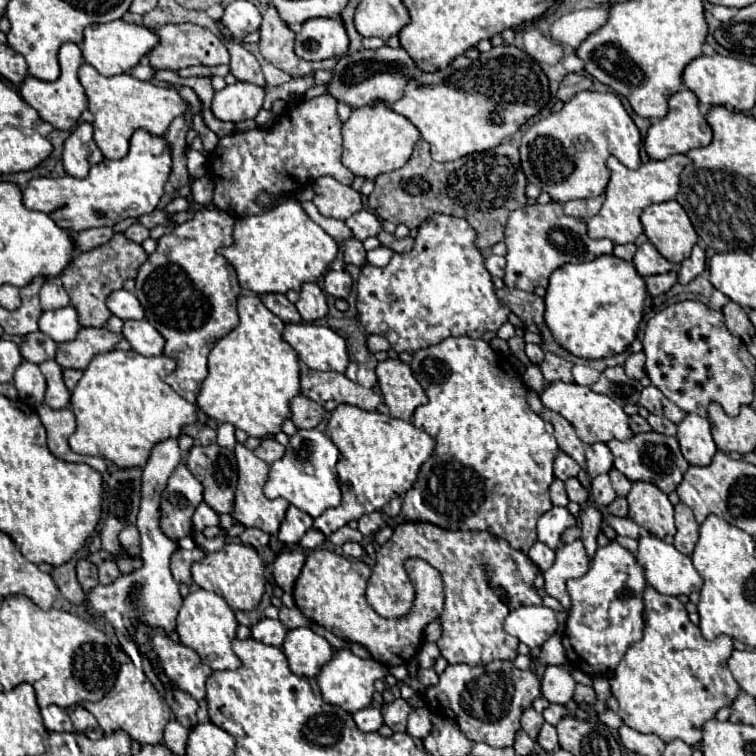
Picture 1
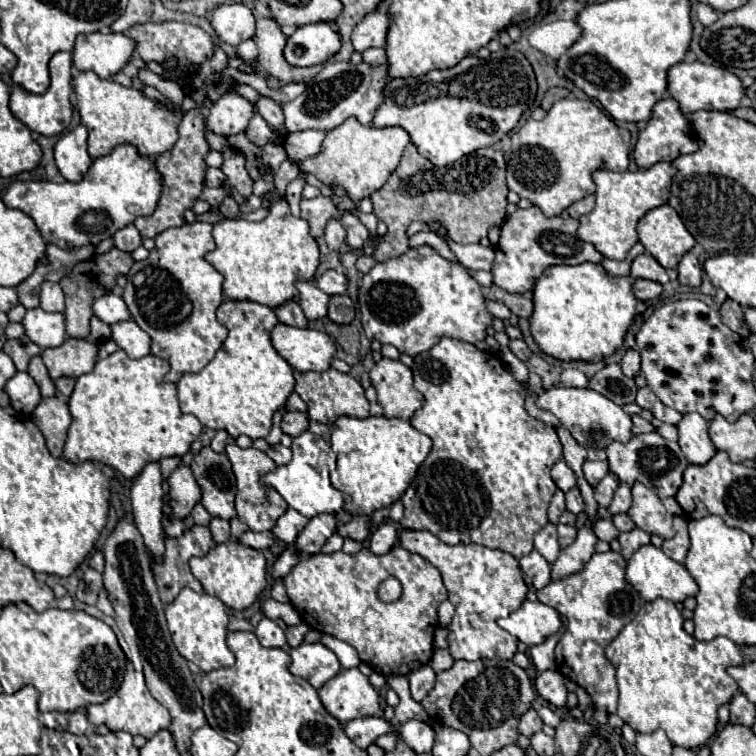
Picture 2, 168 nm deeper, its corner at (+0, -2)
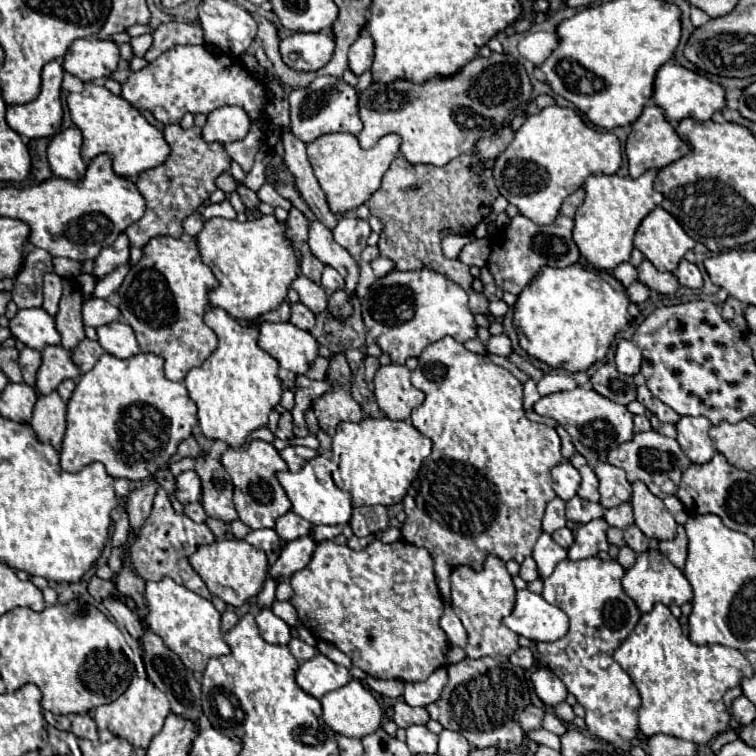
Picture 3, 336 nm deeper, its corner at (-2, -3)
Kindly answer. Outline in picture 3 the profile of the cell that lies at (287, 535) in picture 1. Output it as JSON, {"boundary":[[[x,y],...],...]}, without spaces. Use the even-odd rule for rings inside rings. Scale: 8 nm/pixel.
{"boundary":[[[289,511],[289,513],[285,513],[283,517],[279,517],[277,519],[277,523],[275,523],[275,531],[277,531],[277,535],[283,539],[283,541],[293,541],[293,539],[297,539],[297,537],[303,537],[303,535],[307,535],[309,531],[311,531],[311,523],[309,521],[305,521],[303,517],[299,517],[297,513],[293,513],[293,511]]]}

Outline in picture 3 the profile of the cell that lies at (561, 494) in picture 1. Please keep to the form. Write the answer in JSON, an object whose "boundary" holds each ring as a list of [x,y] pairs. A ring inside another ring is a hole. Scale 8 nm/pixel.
{"boundary":[[[555,497],[555,499],[547,505],[547,509],[545,509],[543,531],[551,535],[553,531],[565,527],[565,523],[567,523],[567,517],[565,517],[565,501],[559,499],[559,497]]]}

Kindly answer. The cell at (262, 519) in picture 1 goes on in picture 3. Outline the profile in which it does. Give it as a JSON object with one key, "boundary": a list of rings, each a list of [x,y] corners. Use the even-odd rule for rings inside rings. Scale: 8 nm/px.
{"boundary":[[[251,441],[239,449],[227,447],[227,451],[221,455],[221,463],[231,475],[233,487],[235,487],[235,509],[239,513],[239,519],[251,527],[251,529],[263,529],[273,527],[275,521],[291,511],[291,501],[287,499],[283,487],[279,485],[275,473],[285,471],[287,465],[281,459],[279,451],[265,441]]]}

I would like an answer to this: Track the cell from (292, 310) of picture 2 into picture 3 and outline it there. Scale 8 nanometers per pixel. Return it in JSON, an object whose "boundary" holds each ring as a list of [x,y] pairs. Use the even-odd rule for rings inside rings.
{"boundary":[[[293,303],[291,305],[291,319],[289,319],[295,327],[299,327],[299,329],[305,329],[305,331],[309,331],[309,329],[313,329],[313,325],[315,325],[315,315],[303,305],[303,303]]]}

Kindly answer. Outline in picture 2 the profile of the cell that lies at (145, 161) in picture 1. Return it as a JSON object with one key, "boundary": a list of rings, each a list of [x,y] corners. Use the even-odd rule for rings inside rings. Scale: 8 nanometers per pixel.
{"boundary":[[[123,144],[113,148],[111,154],[95,158],[81,182],[13,182],[3,192],[3,202],[29,214],[47,244],[73,250],[95,246],[123,226],[133,224],[137,216],[149,216],[157,206],[159,194],[161,176],[153,160],[137,154],[135,146]]]}

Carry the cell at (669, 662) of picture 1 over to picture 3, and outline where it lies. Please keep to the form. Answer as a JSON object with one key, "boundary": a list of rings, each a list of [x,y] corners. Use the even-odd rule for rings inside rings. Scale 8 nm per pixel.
{"boundary":[[[657,603],[651,613],[641,615],[613,657],[641,695],[639,731],[647,737],[665,733],[697,745],[707,745],[727,729],[729,711],[723,695],[753,673],[745,655],[733,647],[691,643],[691,639],[683,635],[677,617],[663,603]]]}

